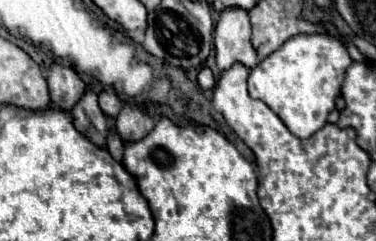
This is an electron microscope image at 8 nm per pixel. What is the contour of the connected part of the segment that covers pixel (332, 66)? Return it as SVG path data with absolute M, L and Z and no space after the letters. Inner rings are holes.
M294 35L250 71L248 91L250 97L264 101L296 137L308 139L326 125L330 111L336 107L334 101L342 93L342 81L350 61L342 41L332 35Z

